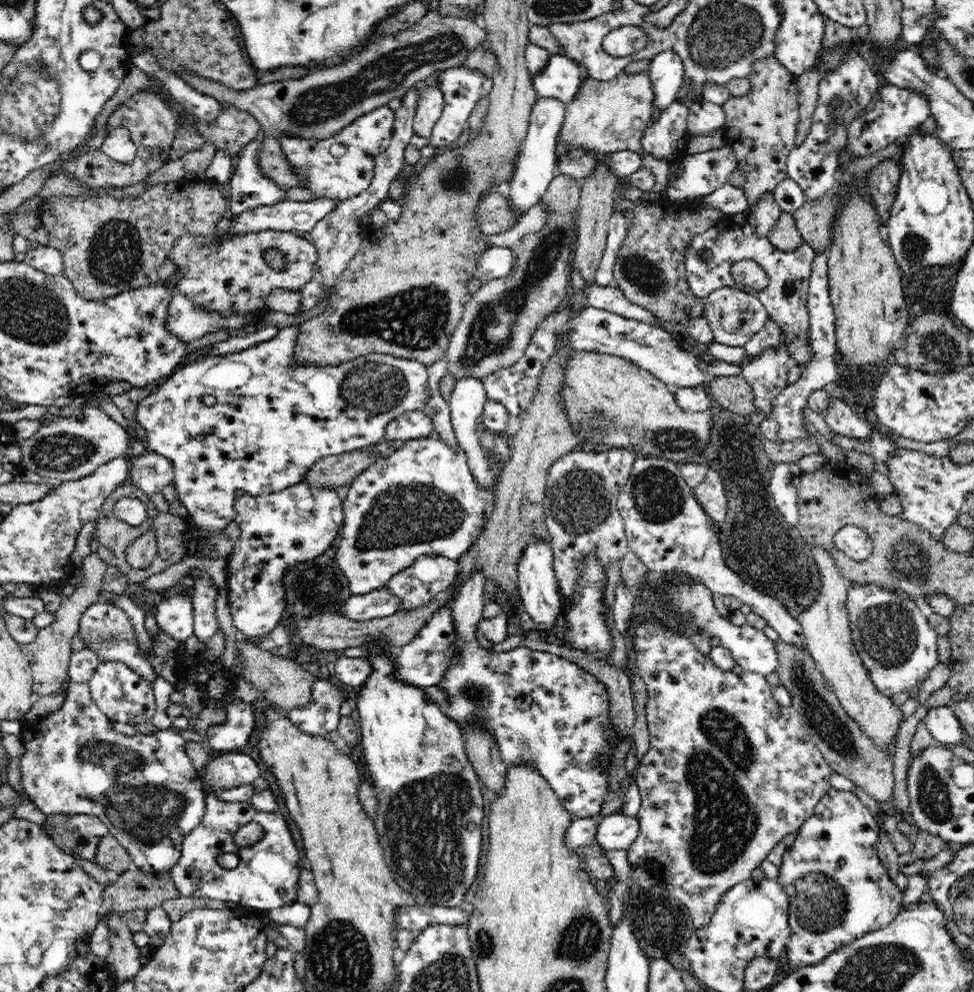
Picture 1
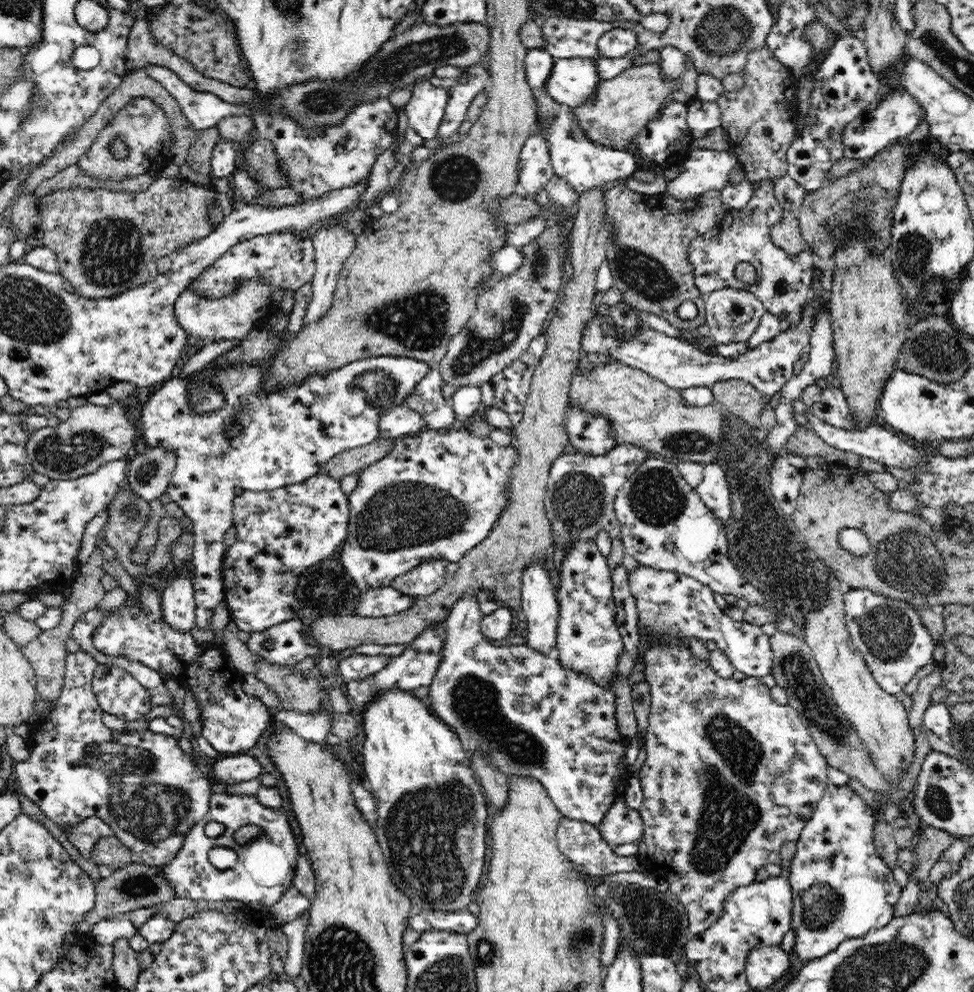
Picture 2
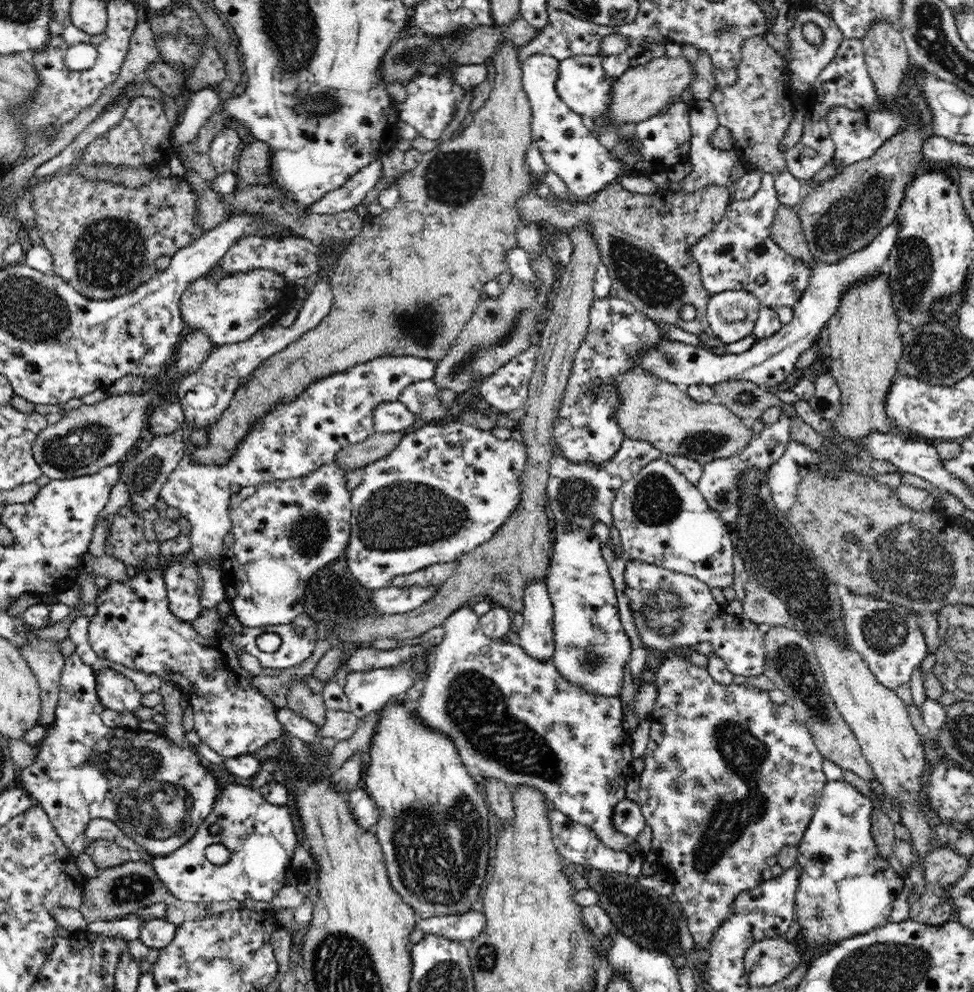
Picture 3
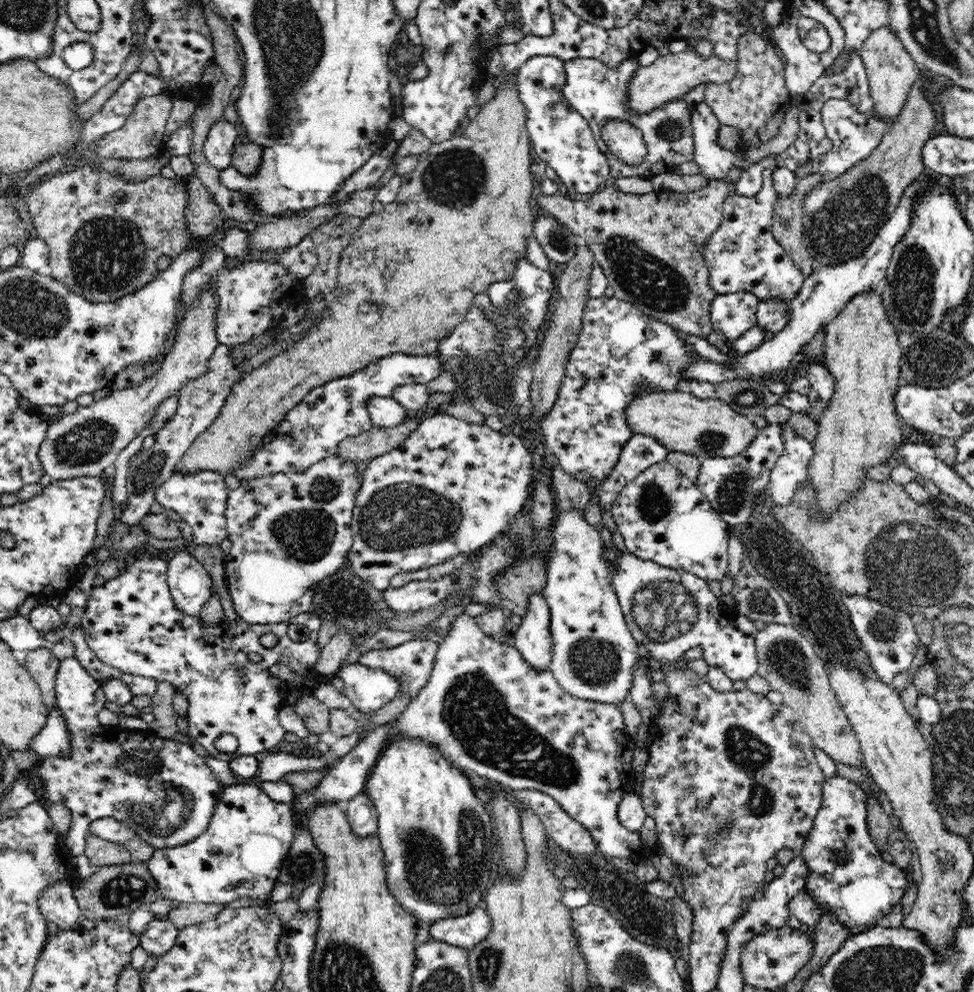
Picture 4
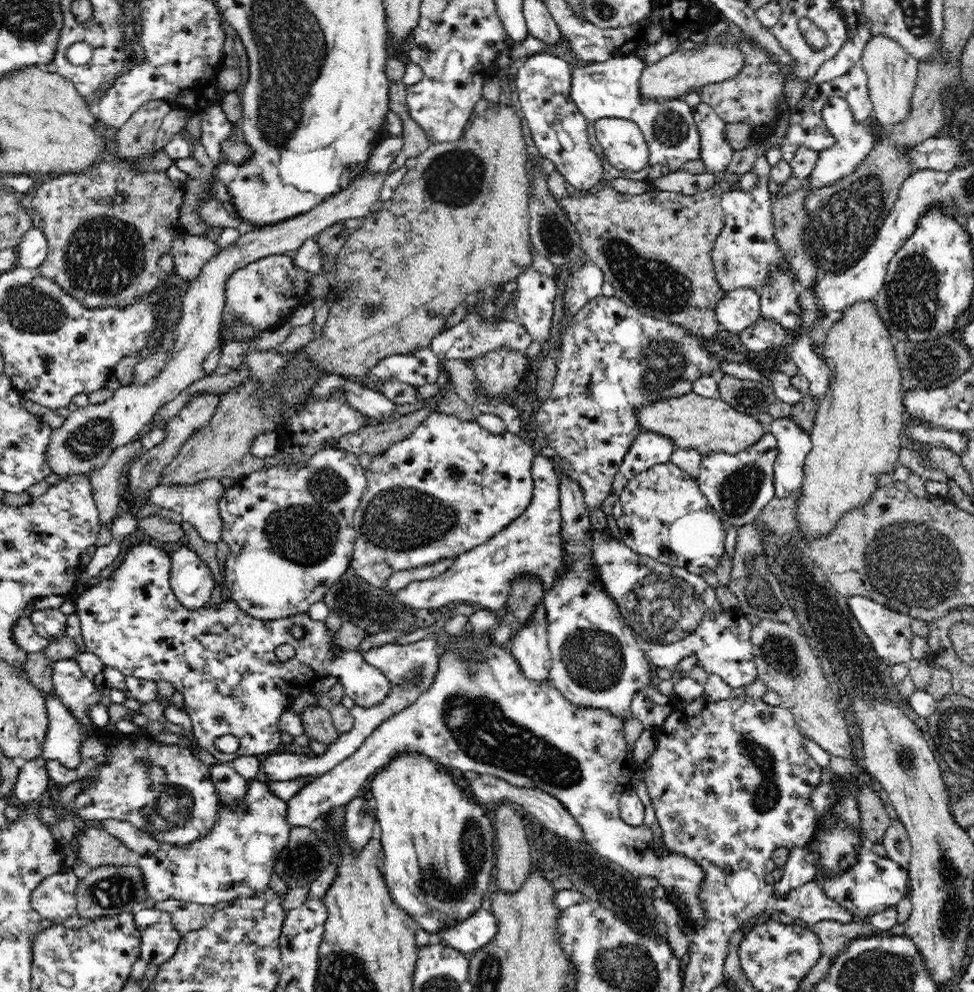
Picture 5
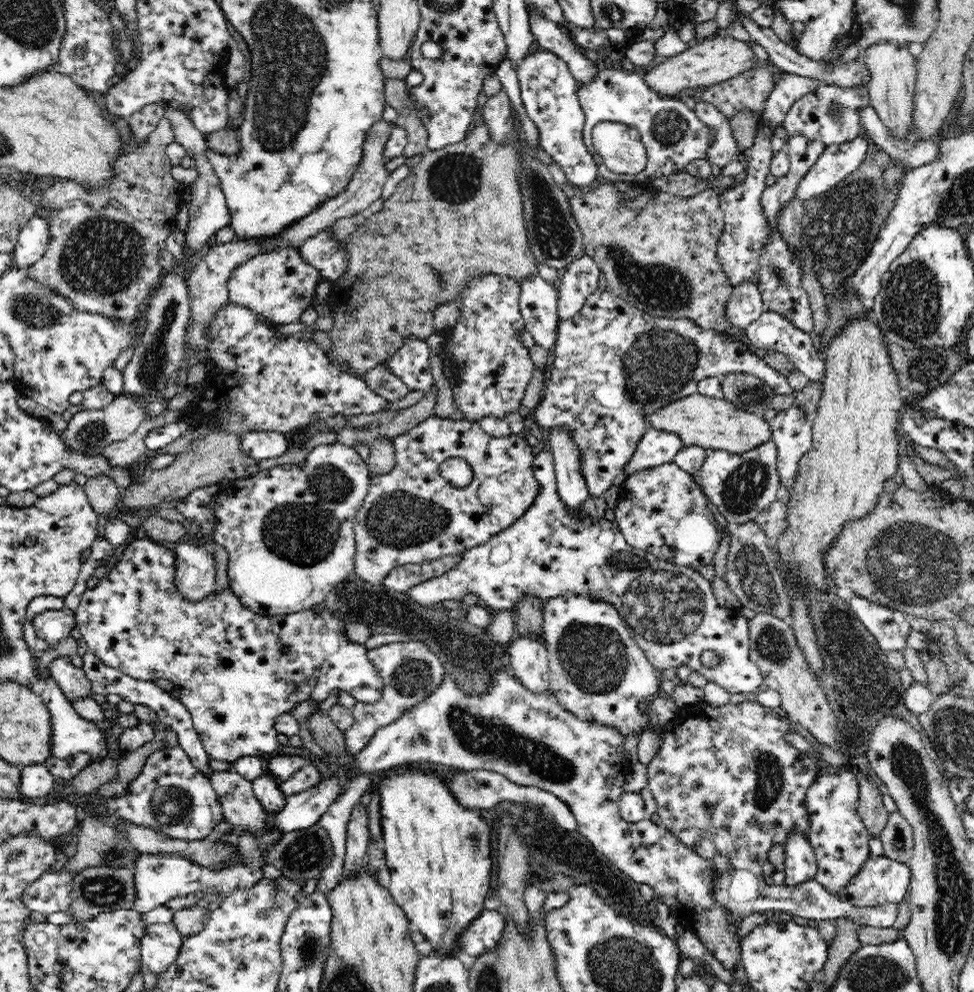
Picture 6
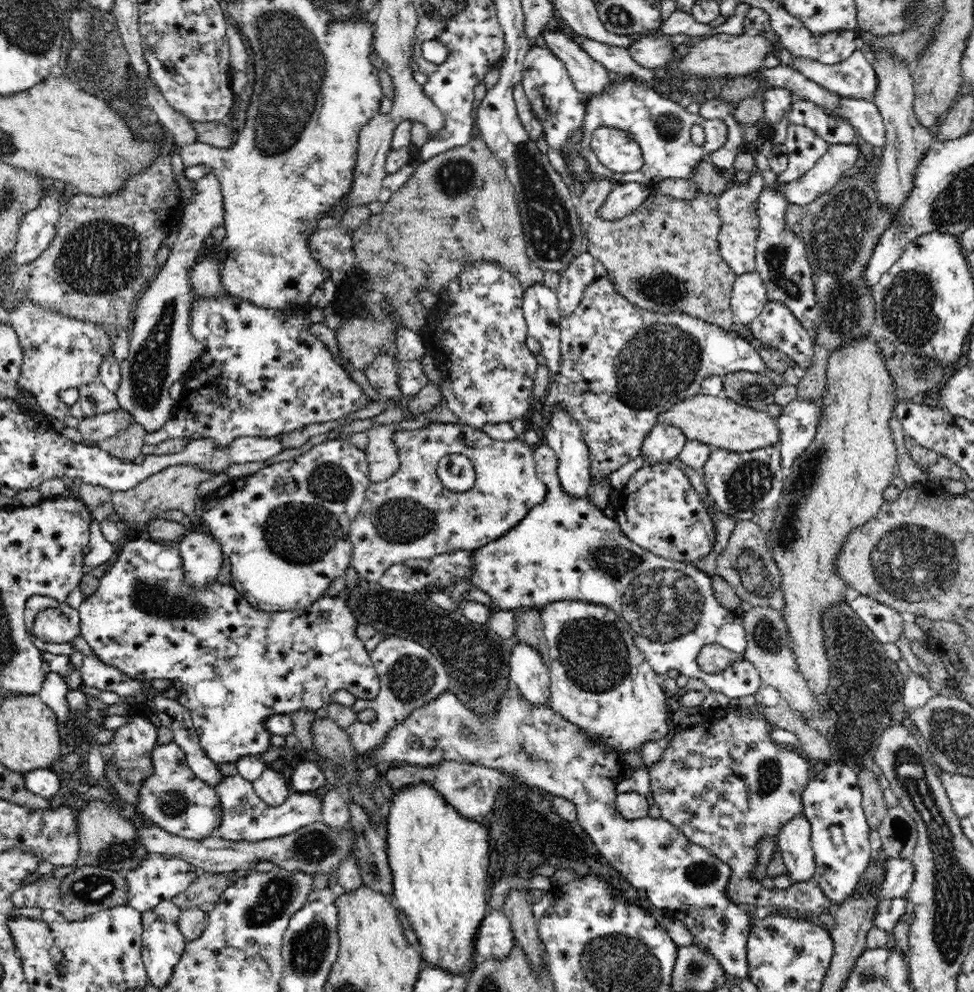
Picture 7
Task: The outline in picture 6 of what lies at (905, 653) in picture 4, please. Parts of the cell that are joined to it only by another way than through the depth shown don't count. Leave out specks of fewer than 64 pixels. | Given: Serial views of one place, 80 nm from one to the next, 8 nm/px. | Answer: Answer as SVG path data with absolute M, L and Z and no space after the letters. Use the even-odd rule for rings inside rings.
M856 595L850 600L850 608L856 613L858 620L873 634L882 653L898 651L903 653L910 634L910 625L906 614Z

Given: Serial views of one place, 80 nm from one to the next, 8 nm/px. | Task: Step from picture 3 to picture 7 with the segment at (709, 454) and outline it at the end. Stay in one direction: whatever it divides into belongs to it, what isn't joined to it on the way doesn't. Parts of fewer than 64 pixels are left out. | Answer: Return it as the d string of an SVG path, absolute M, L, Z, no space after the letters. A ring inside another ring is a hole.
M695 394L685 398L681 403L672 407L668 411L662 412L657 416L658 422L666 421L672 423L685 433L687 440L697 440L704 444L709 444L714 449L729 449L730 452L750 452L759 448L776 446L780 443L780 427L777 424L777 418L772 417L767 410L758 408L748 408L746 405L738 404L730 400L727 396L706 396Z

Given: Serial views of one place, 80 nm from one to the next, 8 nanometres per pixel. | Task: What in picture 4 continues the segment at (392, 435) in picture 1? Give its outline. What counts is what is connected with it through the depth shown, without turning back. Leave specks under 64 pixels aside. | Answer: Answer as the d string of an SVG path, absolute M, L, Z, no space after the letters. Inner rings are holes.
M372 396L366 402L366 409L368 409L373 426L378 428L394 428L409 418L406 409L393 396Z

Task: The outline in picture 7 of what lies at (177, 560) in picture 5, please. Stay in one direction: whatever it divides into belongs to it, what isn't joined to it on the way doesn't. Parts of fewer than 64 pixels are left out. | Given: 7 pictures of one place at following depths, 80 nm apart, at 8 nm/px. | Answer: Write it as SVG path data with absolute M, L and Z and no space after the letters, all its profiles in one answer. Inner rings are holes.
M193 529L186 532L178 542L177 548L181 553L182 565L185 566L187 582L194 586L216 582L225 554L222 546L214 541L214 537L200 534Z

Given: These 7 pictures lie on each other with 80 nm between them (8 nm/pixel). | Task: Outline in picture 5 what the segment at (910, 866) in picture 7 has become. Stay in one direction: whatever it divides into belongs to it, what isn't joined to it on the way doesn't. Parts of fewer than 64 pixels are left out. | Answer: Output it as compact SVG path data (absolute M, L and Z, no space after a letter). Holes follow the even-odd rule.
M864 838L862 852L860 852L856 864L852 866L852 870L848 870L844 874L836 876L836 878L821 878L821 868L819 868L818 864L818 851L815 850L813 844L807 844L807 846L813 852L815 864L818 867L813 881L824 891L824 894L830 900L840 904L850 914L853 914L855 918L868 918L868 916L874 916L874 914L886 910L888 906L896 907L898 901L906 897L906 892L909 890L909 874L907 868L904 868L901 864L893 860L873 853L873 842L870 839Z

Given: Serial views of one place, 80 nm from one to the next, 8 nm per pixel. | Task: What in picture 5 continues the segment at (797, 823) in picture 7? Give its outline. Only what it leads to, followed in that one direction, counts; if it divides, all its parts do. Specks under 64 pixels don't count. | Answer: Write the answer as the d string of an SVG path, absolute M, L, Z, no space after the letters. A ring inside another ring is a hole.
M802 846L802 848L790 850L782 869L783 875L773 884L777 896L786 896L794 889L812 881L817 874L818 867L815 864L813 852L808 846Z

